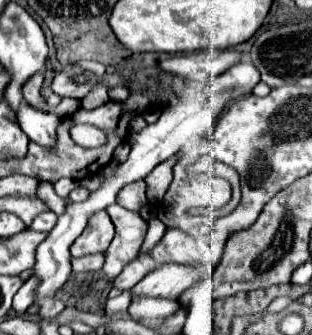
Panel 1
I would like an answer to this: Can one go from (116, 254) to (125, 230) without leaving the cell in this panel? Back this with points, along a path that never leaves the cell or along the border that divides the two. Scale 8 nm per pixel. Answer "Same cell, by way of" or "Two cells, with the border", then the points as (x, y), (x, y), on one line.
Same cell, by way of (121, 250)

